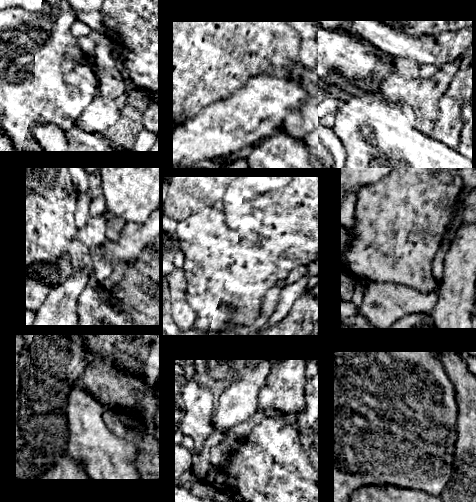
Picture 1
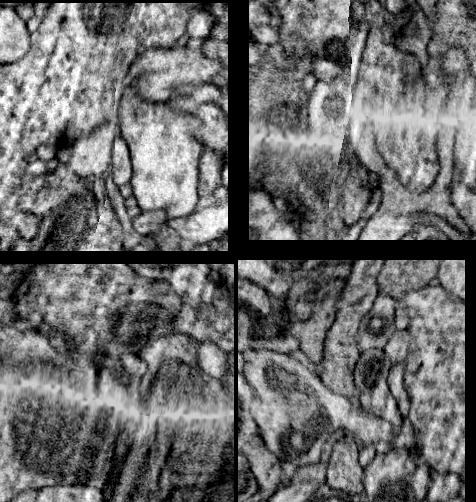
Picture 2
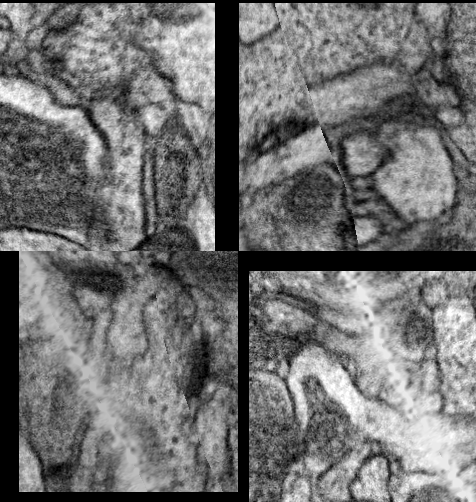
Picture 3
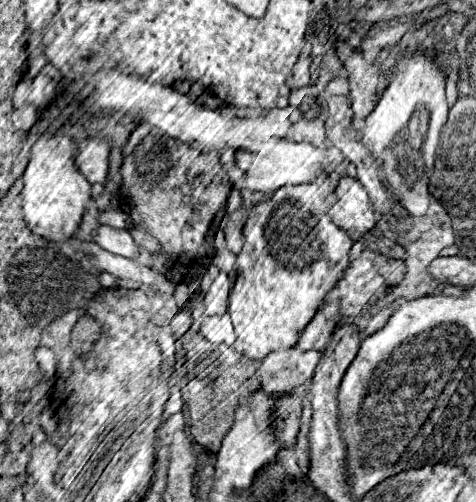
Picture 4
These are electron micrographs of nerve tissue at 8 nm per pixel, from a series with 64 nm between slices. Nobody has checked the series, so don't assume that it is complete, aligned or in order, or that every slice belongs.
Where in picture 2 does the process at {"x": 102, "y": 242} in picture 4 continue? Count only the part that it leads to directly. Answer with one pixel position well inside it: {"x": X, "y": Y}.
{"x": 145, "y": 224}

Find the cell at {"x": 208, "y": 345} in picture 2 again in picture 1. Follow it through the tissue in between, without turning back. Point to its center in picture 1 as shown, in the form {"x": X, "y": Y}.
{"x": 52, "y": 140}

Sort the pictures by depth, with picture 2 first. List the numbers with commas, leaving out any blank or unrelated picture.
2, 1, 3, 4

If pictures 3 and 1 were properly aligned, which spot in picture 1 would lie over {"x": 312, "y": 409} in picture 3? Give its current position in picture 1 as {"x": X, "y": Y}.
{"x": 368, "y": 157}

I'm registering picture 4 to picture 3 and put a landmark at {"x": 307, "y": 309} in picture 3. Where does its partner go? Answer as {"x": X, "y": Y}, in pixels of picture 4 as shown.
{"x": 421, "y": 21}

